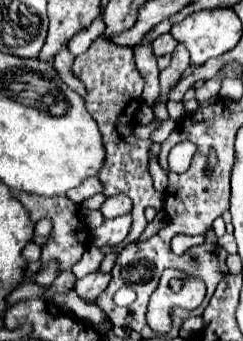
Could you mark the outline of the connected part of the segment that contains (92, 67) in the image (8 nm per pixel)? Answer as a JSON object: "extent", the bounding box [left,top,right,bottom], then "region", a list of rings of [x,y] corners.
{"extent":[73,40,163,273],"region":[[[95,40],[87,52],[75,58],[73,62],[73,74],[87,86],[87,110],[99,124],[99,130],[103,134],[105,150],[107,150],[107,160],[101,172],[97,174],[105,186],[103,194],[113,196],[113,194],[125,194],[133,200],[133,230],[129,232],[127,240],[116,246],[114,250],[107,253],[102,261],[99,271],[102,273],[111,272],[119,252],[128,244],[135,242],[139,234],[145,230],[147,220],[143,216],[143,210],[147,206],[153,206],[155,210],[163,210],[163,192],[157,192],[153,188],[153,180],[147,170],[147,158],[149,158],[149,146],[153,144],[151,140],[137,140],[133,136],[133,126],[135,112],[137,112],[137,102],[143,92],[143,76],[137,70],[133,62],[133,48],[129,46],[117,46],[111,42],[101,42]]]}

